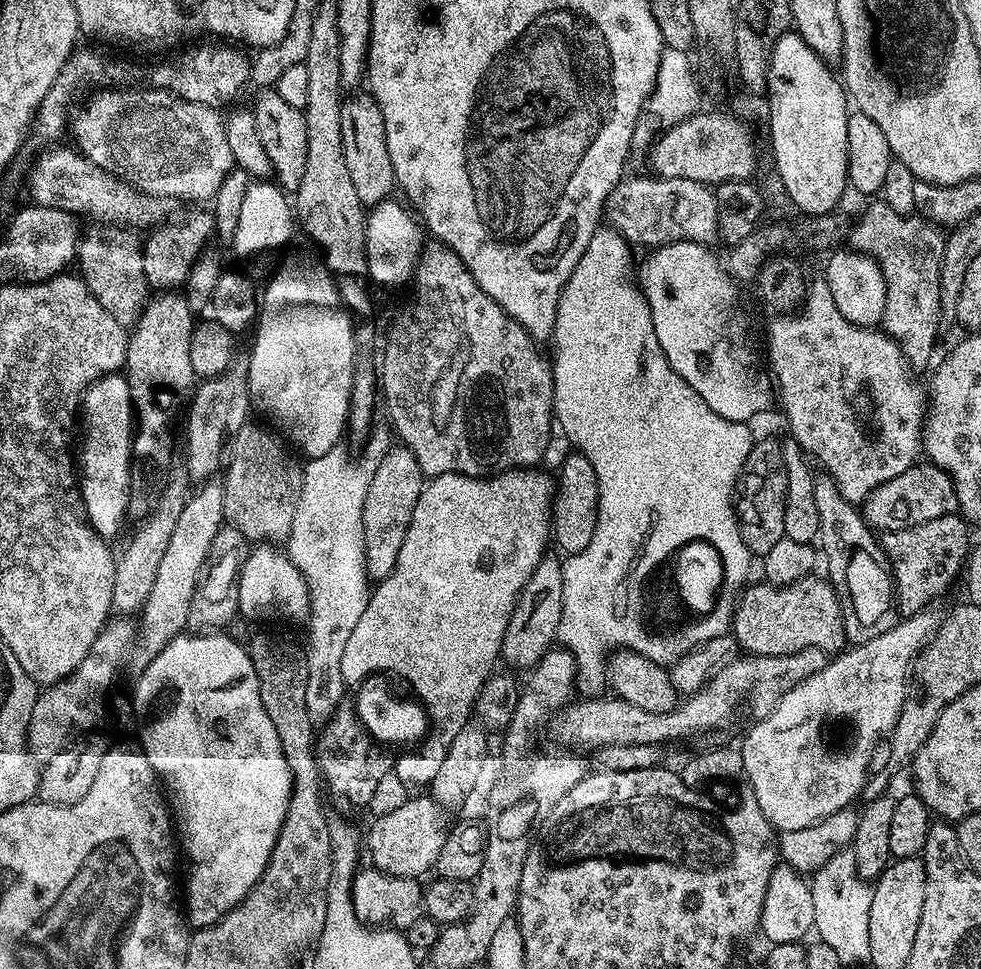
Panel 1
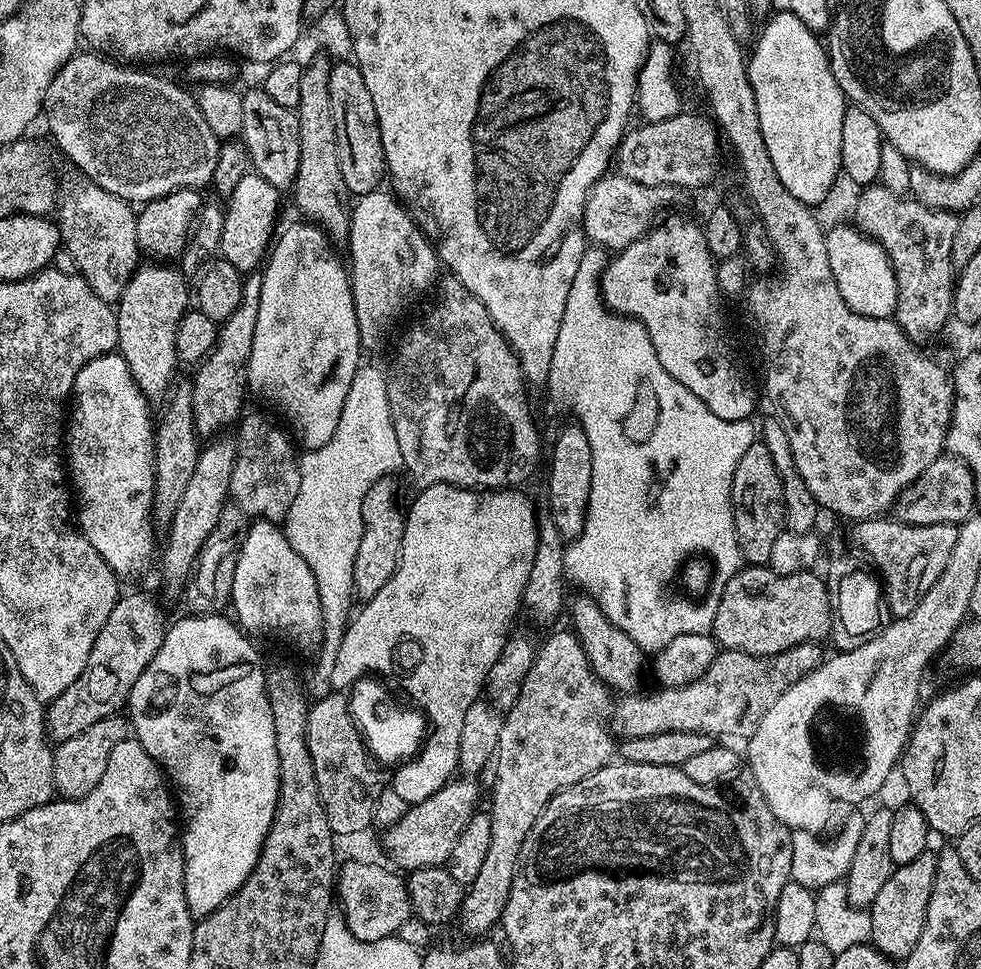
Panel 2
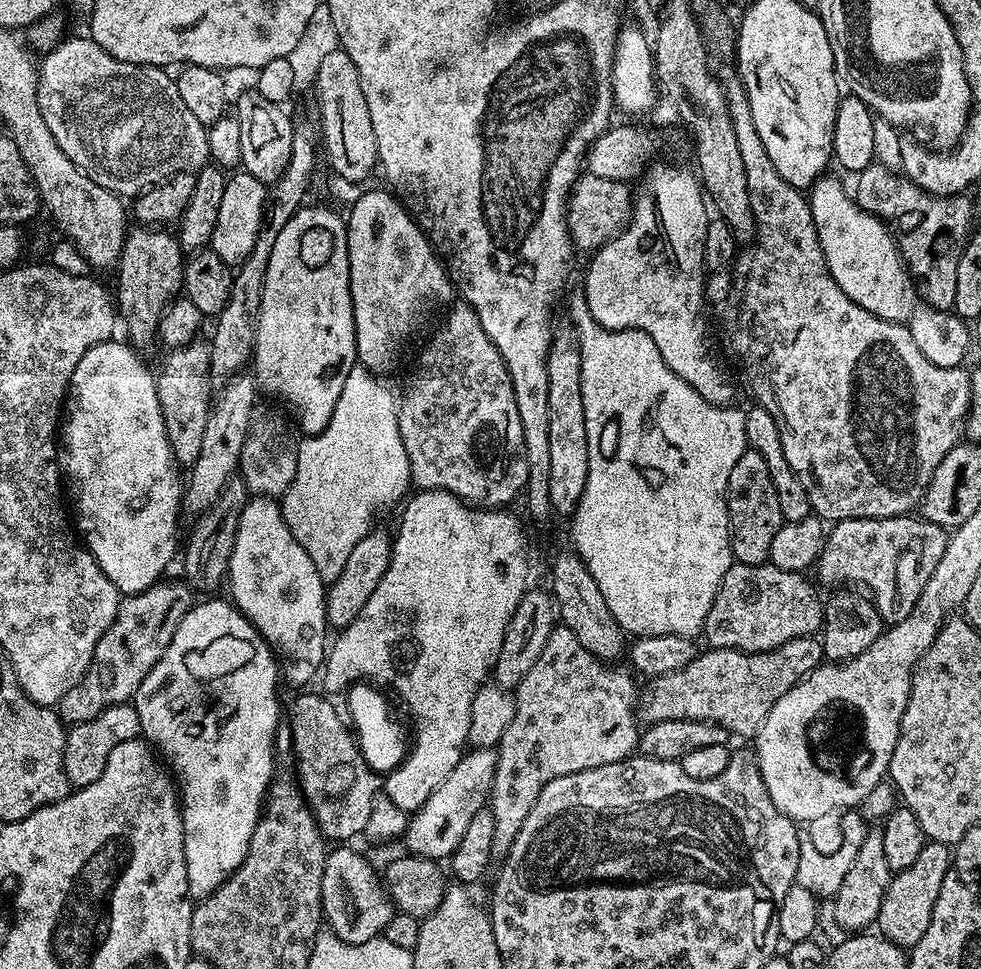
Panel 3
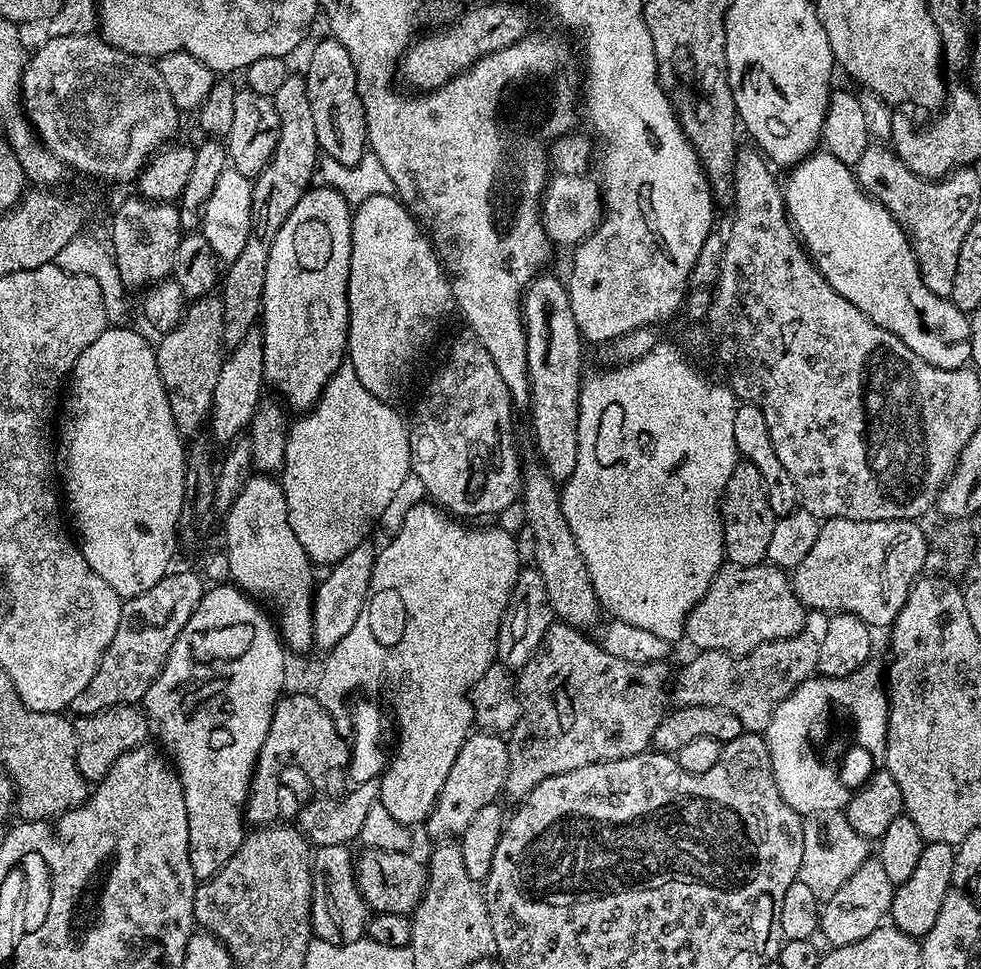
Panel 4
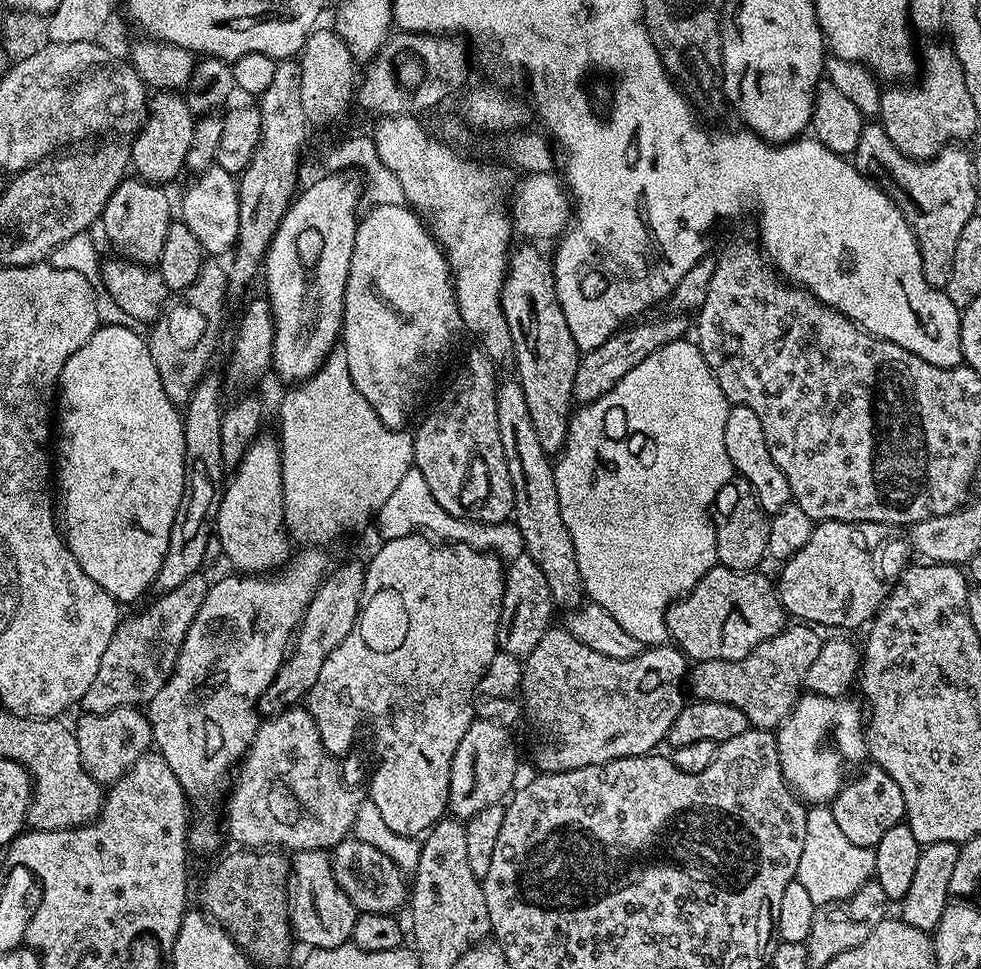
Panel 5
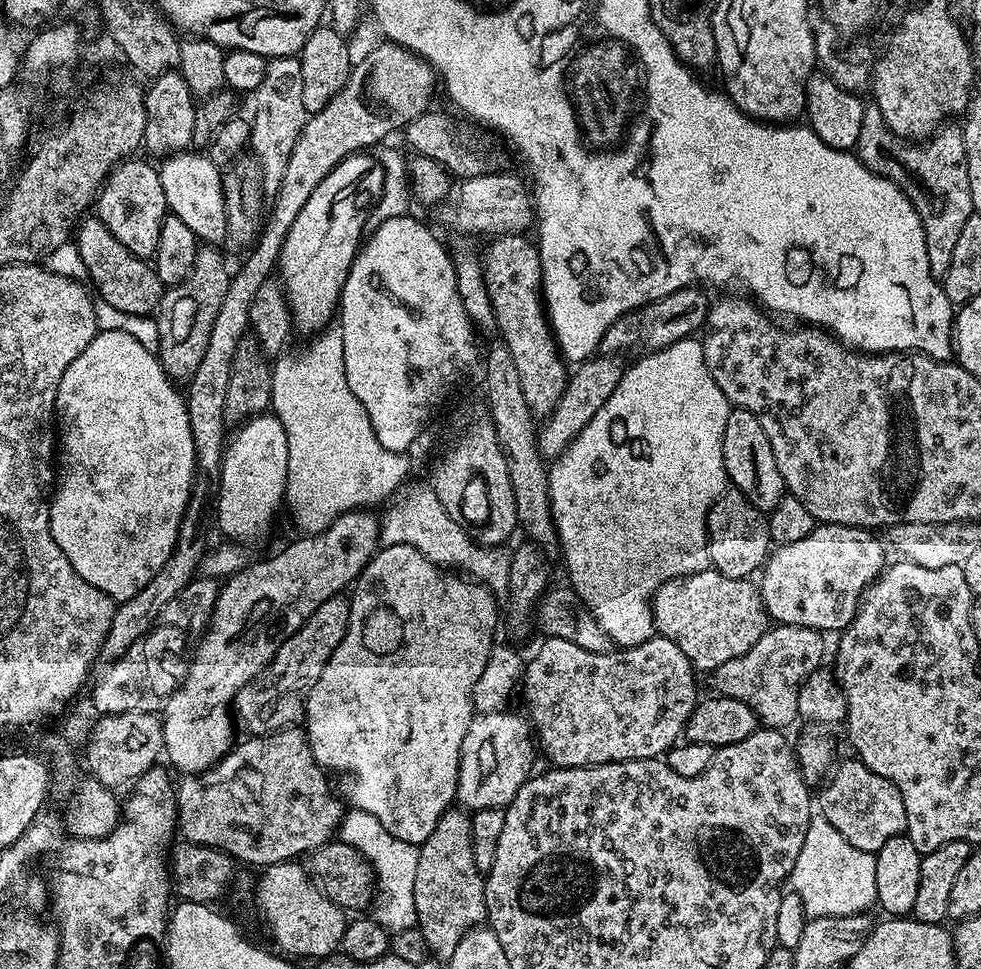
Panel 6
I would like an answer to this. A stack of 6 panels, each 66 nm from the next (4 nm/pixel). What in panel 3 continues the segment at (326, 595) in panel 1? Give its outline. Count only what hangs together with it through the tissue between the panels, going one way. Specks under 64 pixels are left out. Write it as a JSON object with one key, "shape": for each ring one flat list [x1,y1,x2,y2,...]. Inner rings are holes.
{"shape":[[359,362,353,366,346,378,346,384,342,386,342,394,338,394,338,402,334,406,334,414,330,414,330,422,316,436,305,435,304,440,299,441,296,450,298,466,294,474,294,482,290,484,288,491,282,497,284,521,286,526,290,526,290,534,294,534,294,538,298,538,302,550,306,550,306,554,310,554,310,562,314,562,318,574,326,582,334,581,338,578,338,574,342,574,342,570,350,558,350,550,354,550,354,546,358,546,358,542,362,538,366,538,368,532,373,531,372,515,376,512,376,500,396,500,407,488,410,488,412,471,410,462,406,458,406,446,402,446,402,434,398,430,398,414,396,413,398,400,395,395,392,397,391,390,376,376,379,375,373,369,365,368]]}

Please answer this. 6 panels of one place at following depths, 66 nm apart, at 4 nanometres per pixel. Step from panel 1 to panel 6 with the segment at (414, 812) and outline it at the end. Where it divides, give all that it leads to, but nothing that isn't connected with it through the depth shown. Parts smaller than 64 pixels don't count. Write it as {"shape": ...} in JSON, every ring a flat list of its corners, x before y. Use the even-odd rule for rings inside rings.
{"shape":[[501,710,499,712,485,712,473,715,470,730,462,742,460,755,460,769,458,770,458,786,456,787,456,800,465,809,477,808,507,808,508,804,518,794,518,790,533,775,532,748,534,752,534,729,523,715]]}

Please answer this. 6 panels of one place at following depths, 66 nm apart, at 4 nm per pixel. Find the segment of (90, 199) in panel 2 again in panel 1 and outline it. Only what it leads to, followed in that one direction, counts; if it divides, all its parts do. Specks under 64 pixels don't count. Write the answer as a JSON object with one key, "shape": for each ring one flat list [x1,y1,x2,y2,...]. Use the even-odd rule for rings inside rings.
{"shape":[[100,222,83,233,78,249,78,275,84,285,106,306,106,311,114,314,118,323,131,326,145,306,150,289,144,277,142,240,131,227],[136,235,136,236,135,236]]}

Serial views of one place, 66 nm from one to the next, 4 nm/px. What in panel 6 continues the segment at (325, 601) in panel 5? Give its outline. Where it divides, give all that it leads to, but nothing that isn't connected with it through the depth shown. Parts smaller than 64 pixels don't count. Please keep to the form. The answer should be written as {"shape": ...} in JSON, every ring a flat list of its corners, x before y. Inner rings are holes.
{"shape":[[343,595,331,596,295,634,276,651,276,656,267,668,238,693,234,705,234,720,249,733,252,738,280,732,283,728,299,725,304,719,304,707,308,701,310,690,314,690,314,682,322,678,322,670,326,670,326,662,338,650,342,638,348,629,350,610,349,601]]}

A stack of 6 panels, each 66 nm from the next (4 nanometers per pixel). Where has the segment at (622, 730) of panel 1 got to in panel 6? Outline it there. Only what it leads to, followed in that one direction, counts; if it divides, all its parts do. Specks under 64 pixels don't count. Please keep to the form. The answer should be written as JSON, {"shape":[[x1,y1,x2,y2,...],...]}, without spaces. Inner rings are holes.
{"shape":[[776,624,738,658,730,658,730,662,722,662,711,673,710,679,717,693,726,698,738,698,738,702,746,702,750,710,754,710,757,721,768,730,784,730,787,724,797,723,798,694,816,669,824,661,825,637,812,628]]}

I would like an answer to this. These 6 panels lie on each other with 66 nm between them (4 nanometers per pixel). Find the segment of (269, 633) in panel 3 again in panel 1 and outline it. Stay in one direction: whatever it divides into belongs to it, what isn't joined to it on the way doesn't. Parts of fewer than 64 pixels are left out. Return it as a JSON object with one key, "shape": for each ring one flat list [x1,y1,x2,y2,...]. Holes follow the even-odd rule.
{"shape":[[256,546,244,557,238,582,239,615,249,622,255,620,300,620,308,619,309,594,305,579,294,566,287,551,276,546]]}

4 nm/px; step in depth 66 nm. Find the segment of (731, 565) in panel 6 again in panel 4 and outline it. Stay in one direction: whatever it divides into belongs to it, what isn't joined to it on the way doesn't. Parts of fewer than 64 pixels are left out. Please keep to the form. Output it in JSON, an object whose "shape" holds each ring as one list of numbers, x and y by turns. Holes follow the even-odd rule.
{"shape":[[741,459,734,466,730,482,726,482,724,495,720,498,720,520,724,524,724,554,727,563,743,568,765,563,777,519,774,510,770,510,768,489,762,474,758,474,758,466]]}

